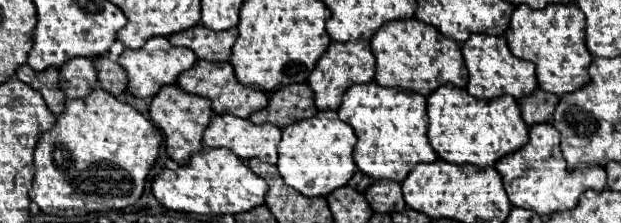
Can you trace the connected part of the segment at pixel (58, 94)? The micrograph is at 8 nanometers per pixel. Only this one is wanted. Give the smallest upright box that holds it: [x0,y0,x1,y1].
[16,65,66,115]

